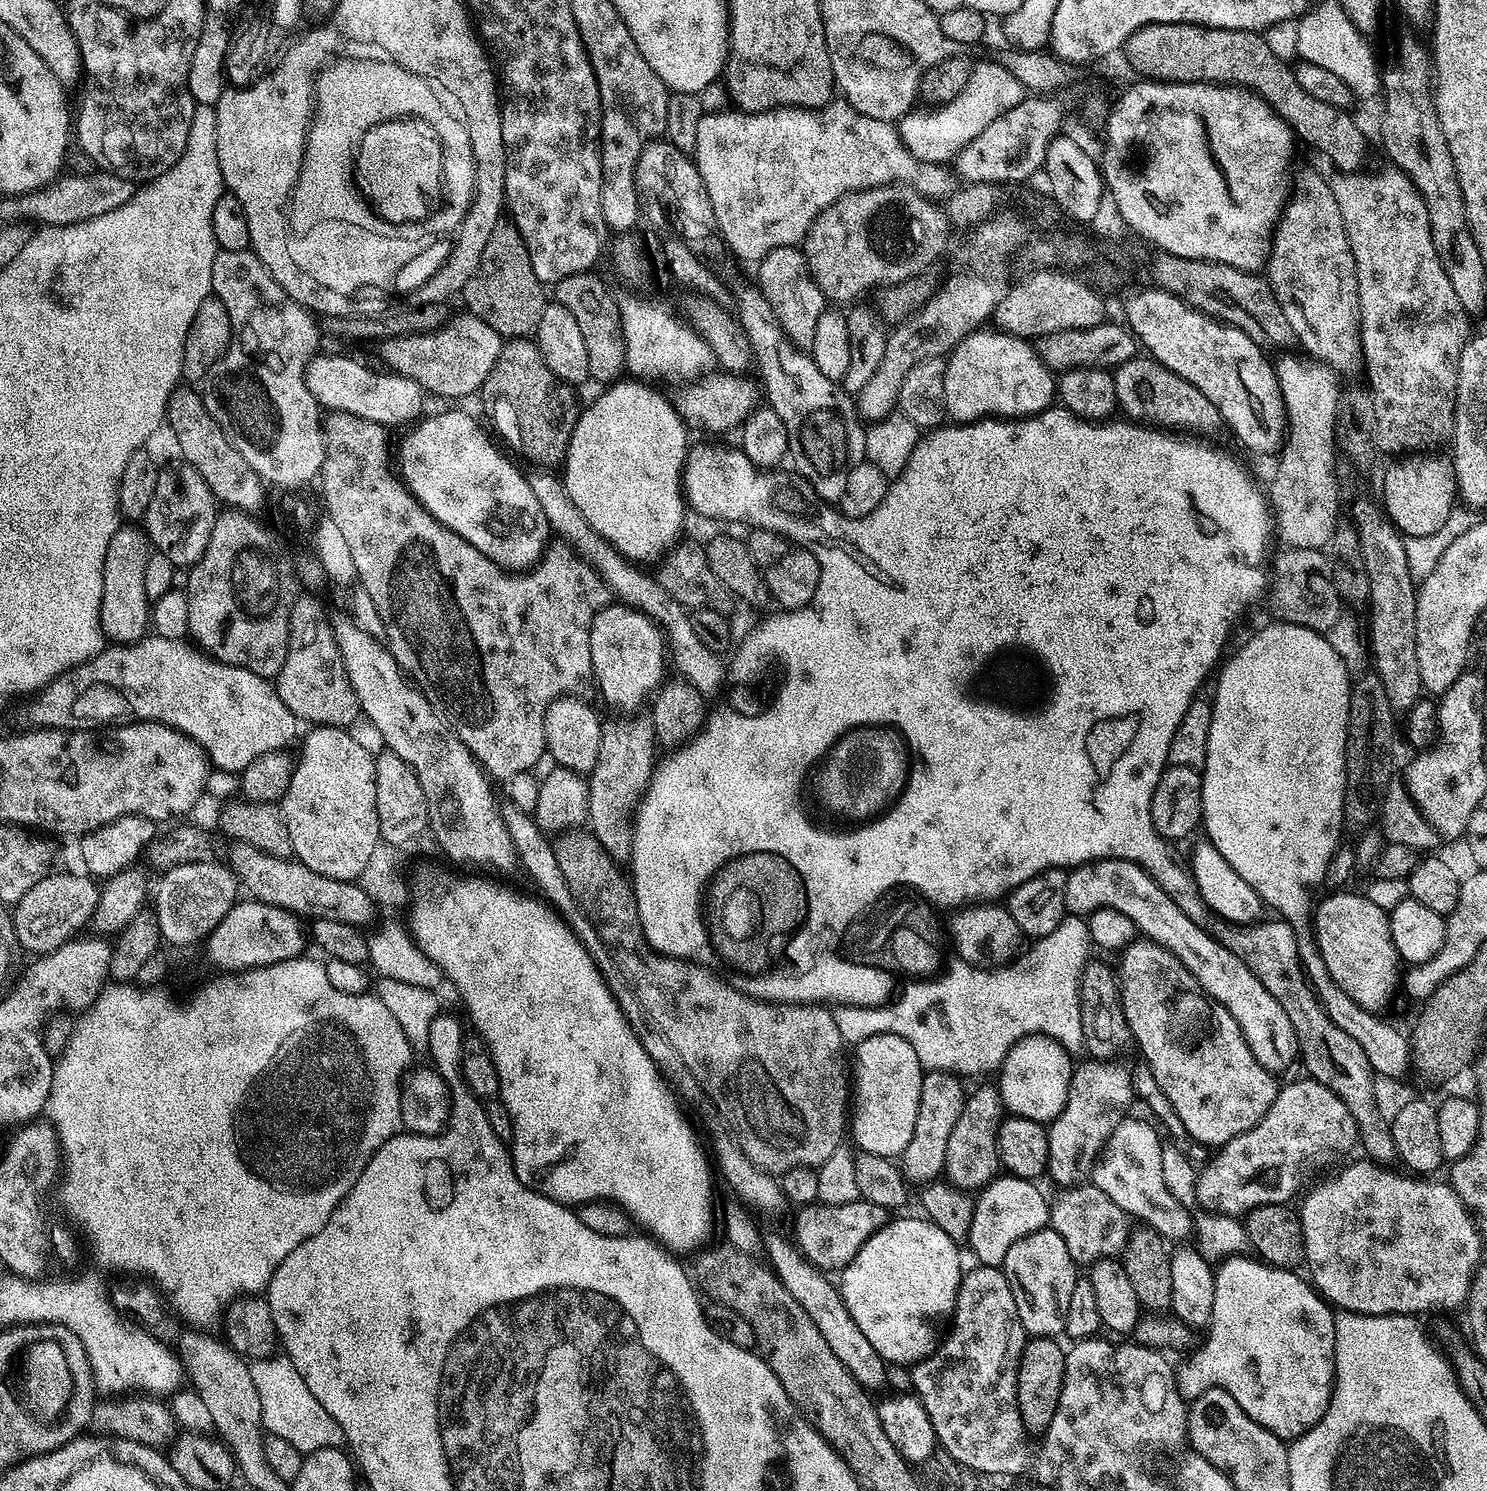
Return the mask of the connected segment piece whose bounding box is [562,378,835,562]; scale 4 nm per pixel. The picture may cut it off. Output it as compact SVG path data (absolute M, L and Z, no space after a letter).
M636 378L621 379L605 387L596 402L579 413L562 471L570 502L625 558L633 562L655 561L681 539L683 466L686 498L693 510L706 518L745 521L749 527L778 533L786 540L792 532L812 536L816 528L824 528L824 524L816 524L820 512L831 512L835 507L821 500L798 474L762 469L743 451L727 452L712 444L694 445L684 464L687 425L669 399L644 384L647 383Z

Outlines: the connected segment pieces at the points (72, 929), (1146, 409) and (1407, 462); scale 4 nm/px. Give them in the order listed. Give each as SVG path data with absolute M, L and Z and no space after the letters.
M49 872L46 878L42 878L42 882L30 886L30 890L26 890L26 894L22 894L22 898L11 909L14 934L25 953L53 952L55 948L61 948L67 940L83 933L80 932L83 928L89 927L98 906L100 889L93 877L77 872Z
M1137 354L1125 364L1115 369L1116 377L1116 403L1119 411L1125 412L1127 419L1132 422L1139 422L1155 430L1171 430L1176 434L1191 434L1196 438L1206 438L1202 436L1216 436L1225 427L1224 419L1220 417L1220 411L1216 409L1216 404L1198 390L1198 386L1190 386L1186 378L1178 378L1174 370L1166 370L1157 360L1149 358L1144 354Z
M1443 452L1413 453L1385 467L1384 490L1380 497L1388 520L1406 536L1434 534L1444 525L1456 505L1458 489L1451 455Z

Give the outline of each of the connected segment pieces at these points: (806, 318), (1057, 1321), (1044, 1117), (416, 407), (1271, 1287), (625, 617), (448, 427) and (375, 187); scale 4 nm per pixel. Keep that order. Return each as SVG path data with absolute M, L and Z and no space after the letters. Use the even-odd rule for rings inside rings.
M796 246L770 250L770 254L760 259L755 268L755 283L762 290L766 302L770 302L780 328L795 348L811 349L814 342L814 326L826 310L826 301L822 290L818 290L814 278L808 273L808 263L804 260L803 251Z
M1047 1226L1014 1241L1006 1250L1002 1271L1010 1282L1010 1290L1014 1290L1014 1306L1018 1306L1018 1318L1022 1318L1025 1333L1032 1338L1059 1337L1064 1331L1070 1294L1078 1279L1078 1265L1070 1258L1062 1234Z
M1027 1036L1019 1040L1006 1054L1004 1063L998 1069L998 1087L1001 1101L1013 1116L1030 1118L1037 1122L1051 1122L1068 1105L1068 1083L1074 1074L1074 1060L1071 1060L1069 1049L1063 1048L1058 1041L1049 1036Z
M317 354L306 366L304 381L317 404L328 412L354 414L358 418L383 424L389 430L406 422L413 423L422 414L423 389L405 376L388 370L379 371L367 368L360 360L351 360L346 354Z
M1247 1255L1230 1256L1215 1269L1214 1310L1212 1311L1212 1323L1206 1332L1208 1337L1205 1338L1204 1345L1189 1360L1175 1365L1176 1385L1181 1398L1186 1402L1197 1400L1211 1388L1226 1388L1238 1402L1238 1406L1242 1406L1242 1410L1246 1410L1246 1414L1250 1414L1250 1418L1258 1422L1258 1426L1270 1430L1280 1440L1291 1442L1302 1434L1306 1434L1320 1421L1322 1414L1326 1414L1326 1406L1332 1397L1332 1386L1336 1383L1336 1312L1333 1305L1329 1304L1303 1275L1299 1276L1301 1274L1299 1271L1274 1268L1271 1264L1265 1264L1259 1259L1248 1259Z
M609 602L594 618L590 626L590 658L592 659L592 675L594 684L600 687L604 700L616 708L634 710L644 695L655 693L659 689L664 676L664 660L666 664L666 641L663 632L657 628L649 616L635 612L627 604Z
M440 412L429 420L423 420L401 442L400 456L398 452L398 470L408 491L415 494L424 509L434 514L442 526L466 538L470 546L486 554L486 558L490 558L500 568L528 570L539 565L550 543L550 529L546 514L542 514L542 506L538 506L538 498L534 498L530 490L528 476L520 473L492 445L493 437L484 436L474 417L467 416L464 412Z
M390 120L382 122L382 126L374 126L363 140L364 152L360 152L360 164L364 168L360 171L360 181L367 188L370 198L381 200L377 215L391 224L421 220L426 215L423 196L436 184L434 170L442 157L432 150L424 150L424 127L424 120ZM387 196L396 200L387 200Z

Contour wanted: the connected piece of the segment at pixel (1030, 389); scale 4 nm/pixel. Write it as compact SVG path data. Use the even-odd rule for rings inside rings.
M991 330L971 332L961 344L952 349L946 360L944 370L944 411L953 421L984 420L987 416L1016 416L1027 418L1037 412L1045 412L1053 407L1054 397L1058 392L1058 384L1054 372L1048 368L1027 339L1011 336L1007 332Z

